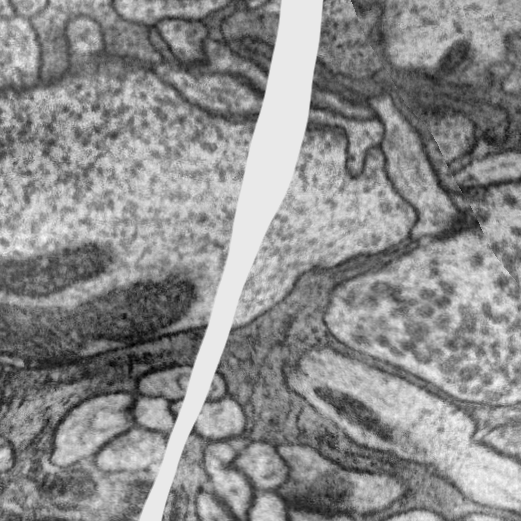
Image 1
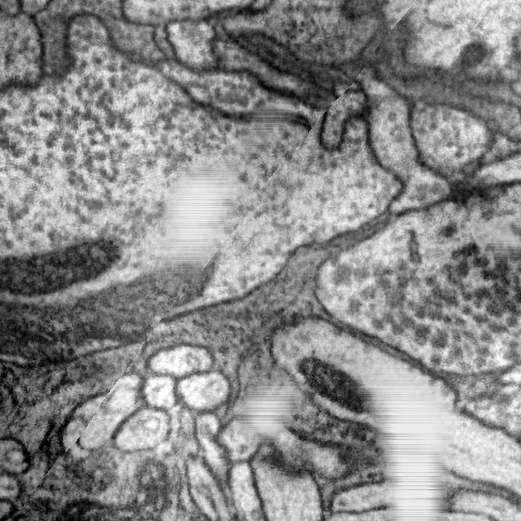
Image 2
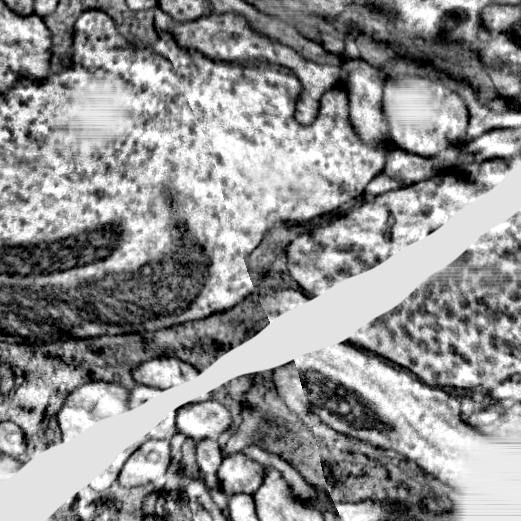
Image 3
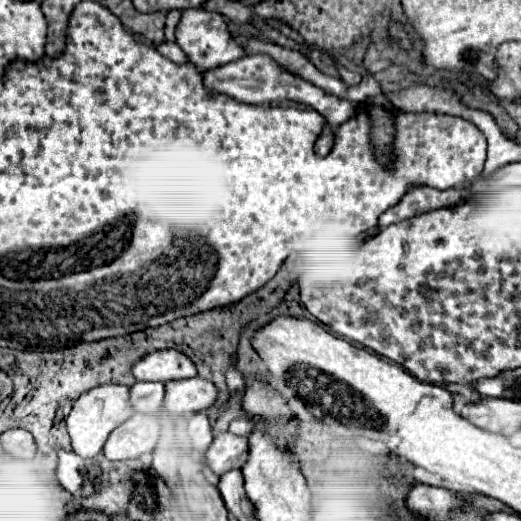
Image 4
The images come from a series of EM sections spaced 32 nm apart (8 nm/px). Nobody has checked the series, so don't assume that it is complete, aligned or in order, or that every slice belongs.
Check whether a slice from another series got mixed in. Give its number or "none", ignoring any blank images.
none

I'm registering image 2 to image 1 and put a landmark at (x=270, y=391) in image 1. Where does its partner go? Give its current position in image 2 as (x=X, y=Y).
(x=259, y=365)

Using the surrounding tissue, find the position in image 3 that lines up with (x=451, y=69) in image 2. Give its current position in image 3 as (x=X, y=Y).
(x=424, y=41)

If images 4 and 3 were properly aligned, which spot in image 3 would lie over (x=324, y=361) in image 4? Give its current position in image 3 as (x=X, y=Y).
(x=333, y=367)

